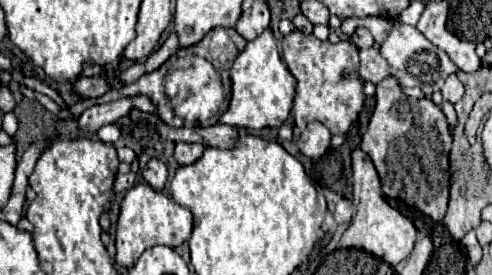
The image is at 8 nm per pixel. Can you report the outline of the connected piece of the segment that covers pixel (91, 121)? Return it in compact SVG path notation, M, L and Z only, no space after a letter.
M146 95L122 97L122 99L112 101L112 103L106 103L106 105L94 105L94 107L90 107L90 109L86 109L86 111L78 117L78 127L80 127L84 133L96 133L102 125L114 123L116 119L126 117L132 107L156 115L156 109L154 109L152 101L150 101Z

